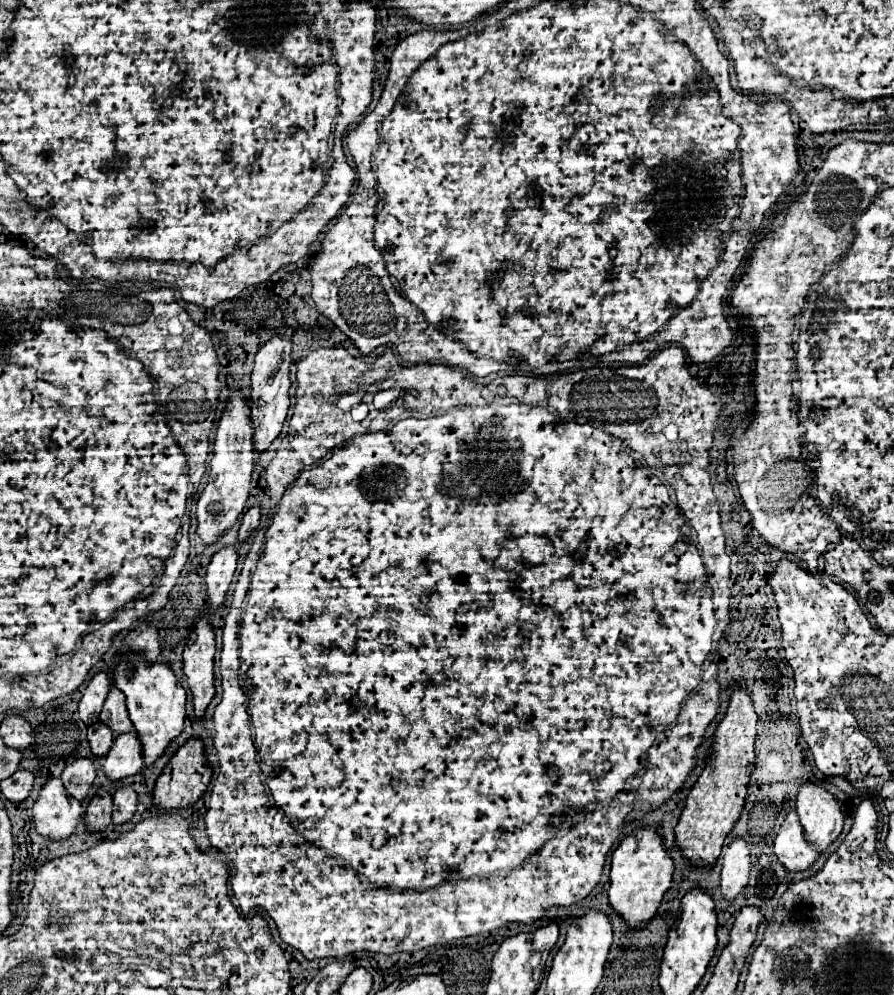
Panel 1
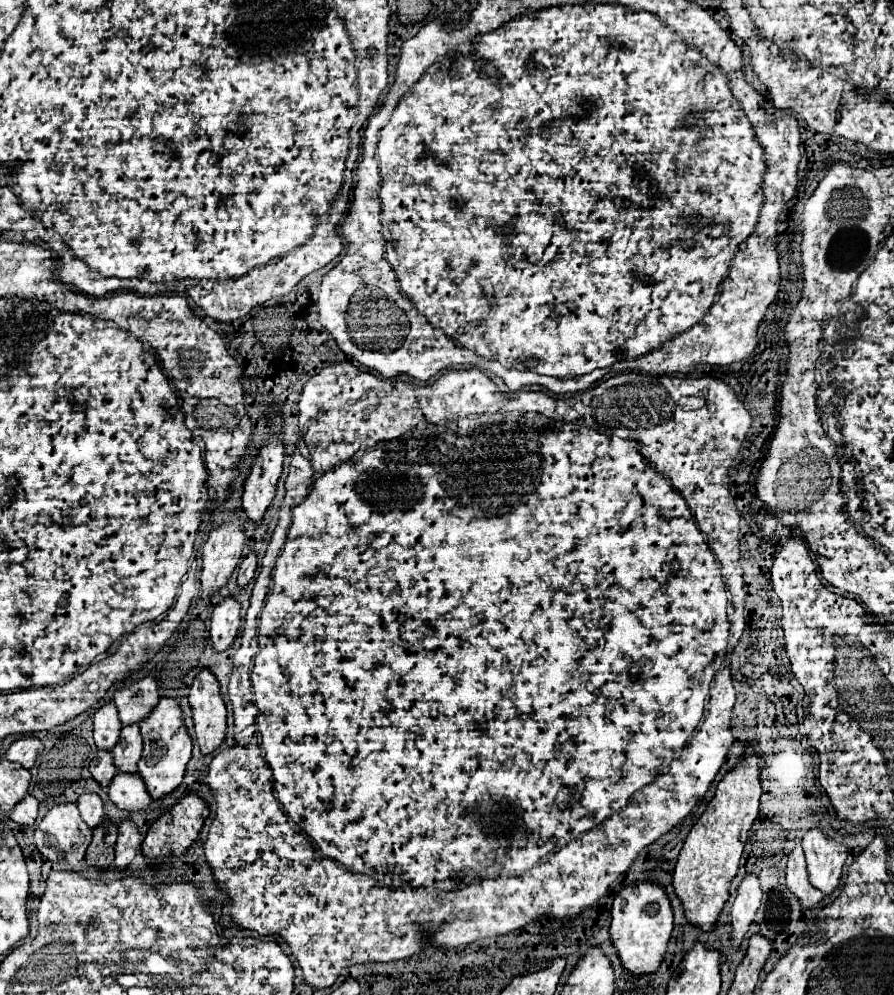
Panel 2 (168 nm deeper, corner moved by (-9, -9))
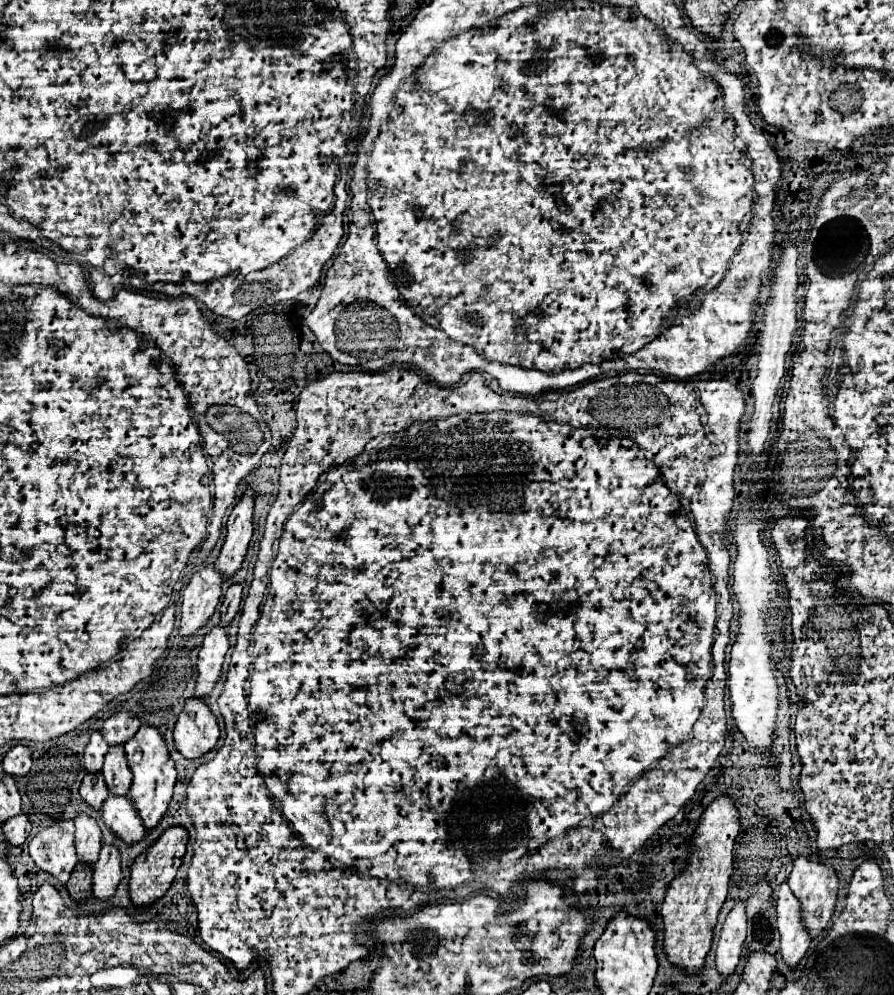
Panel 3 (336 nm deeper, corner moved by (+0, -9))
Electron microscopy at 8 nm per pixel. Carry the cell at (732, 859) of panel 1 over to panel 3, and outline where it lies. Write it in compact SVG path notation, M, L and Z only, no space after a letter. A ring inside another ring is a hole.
M737 901L735 907L729 911L725 923L723 923L723 931L721 931L721 939L717 943L717 969L723 975L729 975L735 971L735 967L739 965L741 959L741 951L743 951L743 941L747 937L747 915L745 915L745 901Z

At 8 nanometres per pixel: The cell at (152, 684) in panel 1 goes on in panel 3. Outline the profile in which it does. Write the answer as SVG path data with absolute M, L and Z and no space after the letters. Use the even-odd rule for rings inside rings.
M143 723L141 729L125 743L125 753L127 753L129 769L133 773L133 783L131 783L129 795L133 799L135 809L139 811L139 817L143 819L143 825L147 829L151 829L159 823L159 819L163 817L163 813L169 807L173 787L175 787L175 781L177 781L175 761L171 759L171 755L167 751L165 737L159 733L157 727L147 725L147 723Z

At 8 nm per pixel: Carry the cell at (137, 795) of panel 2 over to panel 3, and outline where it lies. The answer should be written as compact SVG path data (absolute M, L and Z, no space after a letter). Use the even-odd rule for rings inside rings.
M109 795L109 797L105 799L101 811L103 811L103 821L105 821L105 825L107 825L113 833L117 833L125 843L137 843L137 841L143 839L145 827L143 827L143 823L141 823L141 817L137 815L137 809L133 809L133 801L131 801L127 795Z

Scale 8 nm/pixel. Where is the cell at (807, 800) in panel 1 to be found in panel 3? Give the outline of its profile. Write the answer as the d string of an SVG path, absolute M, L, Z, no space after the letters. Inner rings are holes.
M799 855L793 861L793 871L789 875L789 887L803 905L803 917L805 917L807 929L811 931L813 937L817 937L827 927L827 923L835 911L835 899L837 899L837 889L839 889L839 879L837 879L835 869L831 865L815 863L815 861L807 859L805 855Z

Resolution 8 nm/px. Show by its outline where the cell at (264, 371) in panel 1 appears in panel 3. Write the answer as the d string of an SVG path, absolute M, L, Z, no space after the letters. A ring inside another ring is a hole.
M249 487L229 515L227 537L221 555L215 561L223 577L231 577L233 573L237 573L243 563L247 545L253 535L253 505L255 505L255 493Z

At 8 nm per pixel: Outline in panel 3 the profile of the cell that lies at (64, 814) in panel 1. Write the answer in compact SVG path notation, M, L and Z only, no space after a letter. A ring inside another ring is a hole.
M71 819L53 821L29 841L29 855L41 871L55 875L63 885L77 865L77 851L73 851L75 827Z

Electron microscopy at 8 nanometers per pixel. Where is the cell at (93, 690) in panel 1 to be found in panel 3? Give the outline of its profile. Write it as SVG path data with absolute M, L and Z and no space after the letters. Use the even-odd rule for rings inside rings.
M93 731L91 741L87 743L87 749L85 749L85 769L91 771L91 773L101 771L103 757L105 757L107 749L109 749L109 743L103 739L103 733Z

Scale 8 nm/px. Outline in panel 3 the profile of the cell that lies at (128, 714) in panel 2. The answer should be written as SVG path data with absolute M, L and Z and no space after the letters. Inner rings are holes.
M121 709L103 721L103 735L109 745L125 743L133 733L137 733L139 727L141 727L139 717L127 709Z

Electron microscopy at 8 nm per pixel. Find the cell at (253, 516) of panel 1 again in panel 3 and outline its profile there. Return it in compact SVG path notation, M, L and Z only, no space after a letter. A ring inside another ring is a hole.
M233 583L225 597L223 597L223 605L221 605L221 625L227 627L229 621L237 615L239 611L239 603L241 603L241 593L243 593L243 585L241 583Z

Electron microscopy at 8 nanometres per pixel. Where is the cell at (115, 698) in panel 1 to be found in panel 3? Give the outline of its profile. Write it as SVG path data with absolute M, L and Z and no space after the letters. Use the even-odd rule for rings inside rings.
M111 745L105 755L105 767L103 777L111 793L115 795L127 795L131 787L131 771L125 763L125 751L123 745Z

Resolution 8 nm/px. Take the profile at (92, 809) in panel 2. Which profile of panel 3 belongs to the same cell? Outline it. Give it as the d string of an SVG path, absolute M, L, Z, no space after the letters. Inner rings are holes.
M79 813L75 817L75 847L79 861L93 865L101 851L101 829L93 817Z

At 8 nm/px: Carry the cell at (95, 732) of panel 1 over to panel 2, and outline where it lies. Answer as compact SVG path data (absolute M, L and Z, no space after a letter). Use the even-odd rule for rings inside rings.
M98 751L96 753L96 759L92 759L90 763L90 775L96 783L100 783L102 787L108 787L112 783L112 779L116 777L116 767L110 759L110 753L108 751Z

